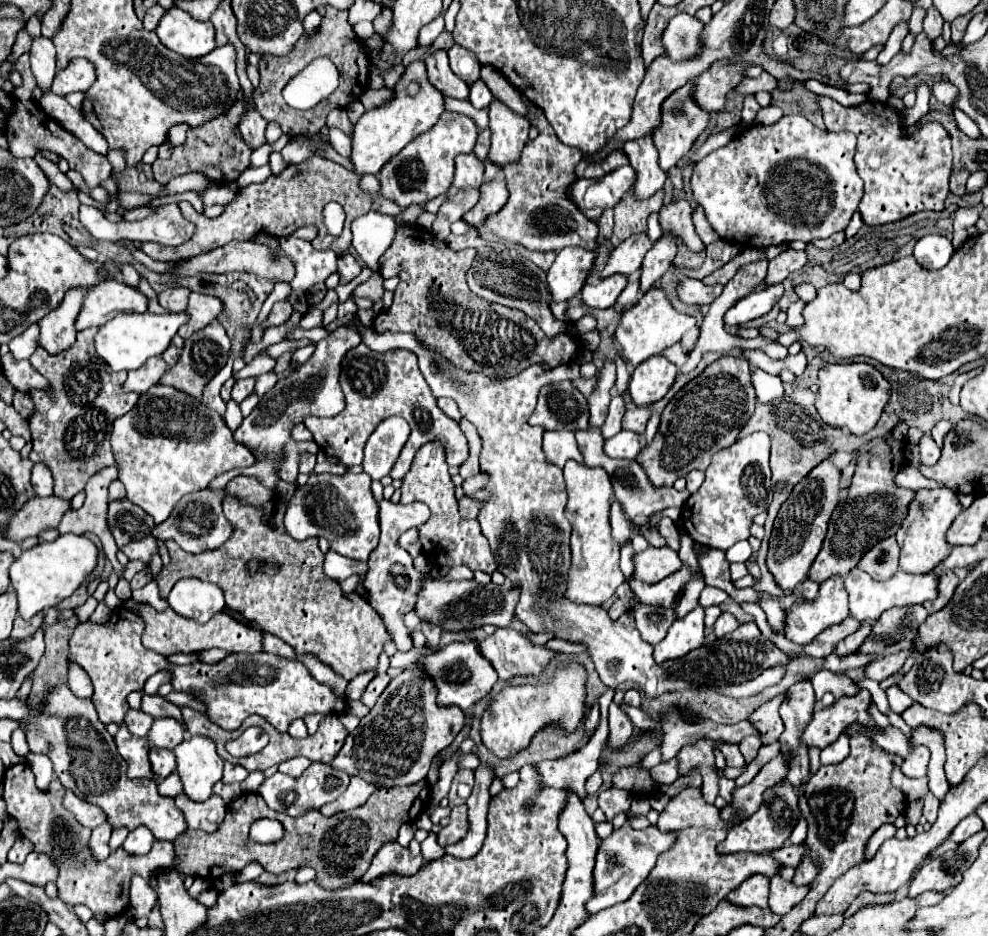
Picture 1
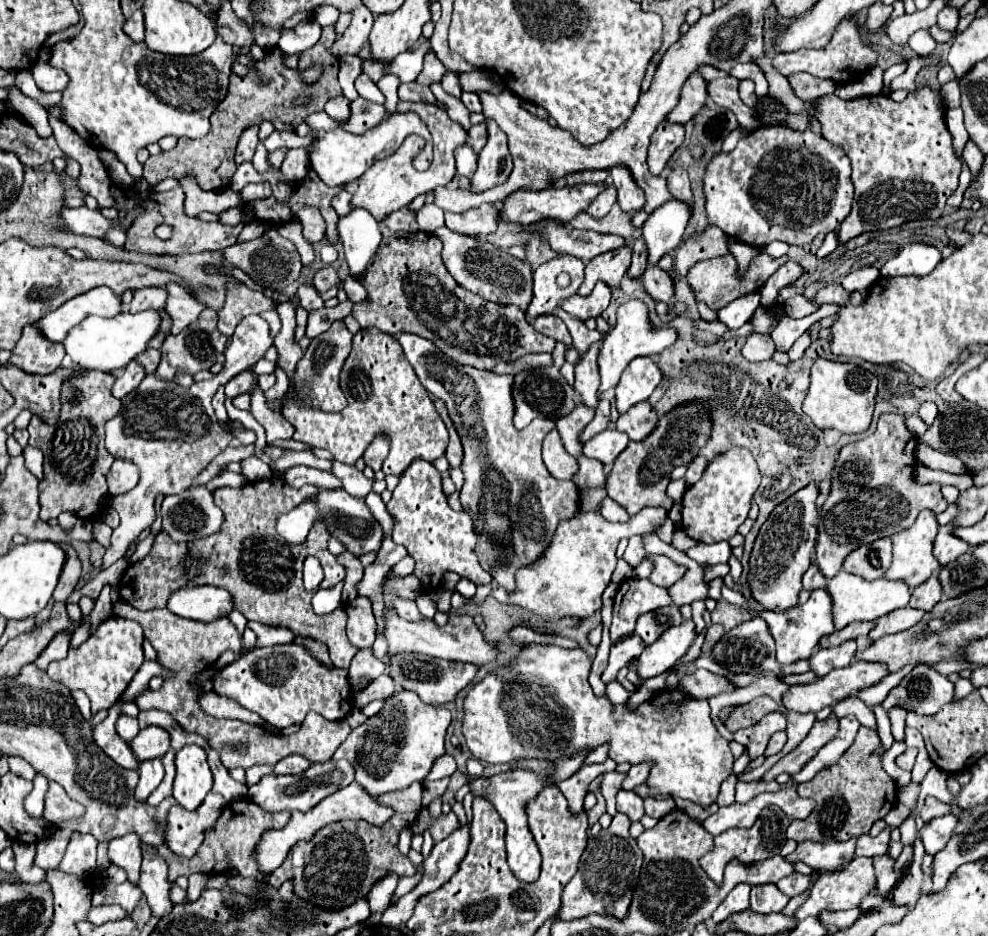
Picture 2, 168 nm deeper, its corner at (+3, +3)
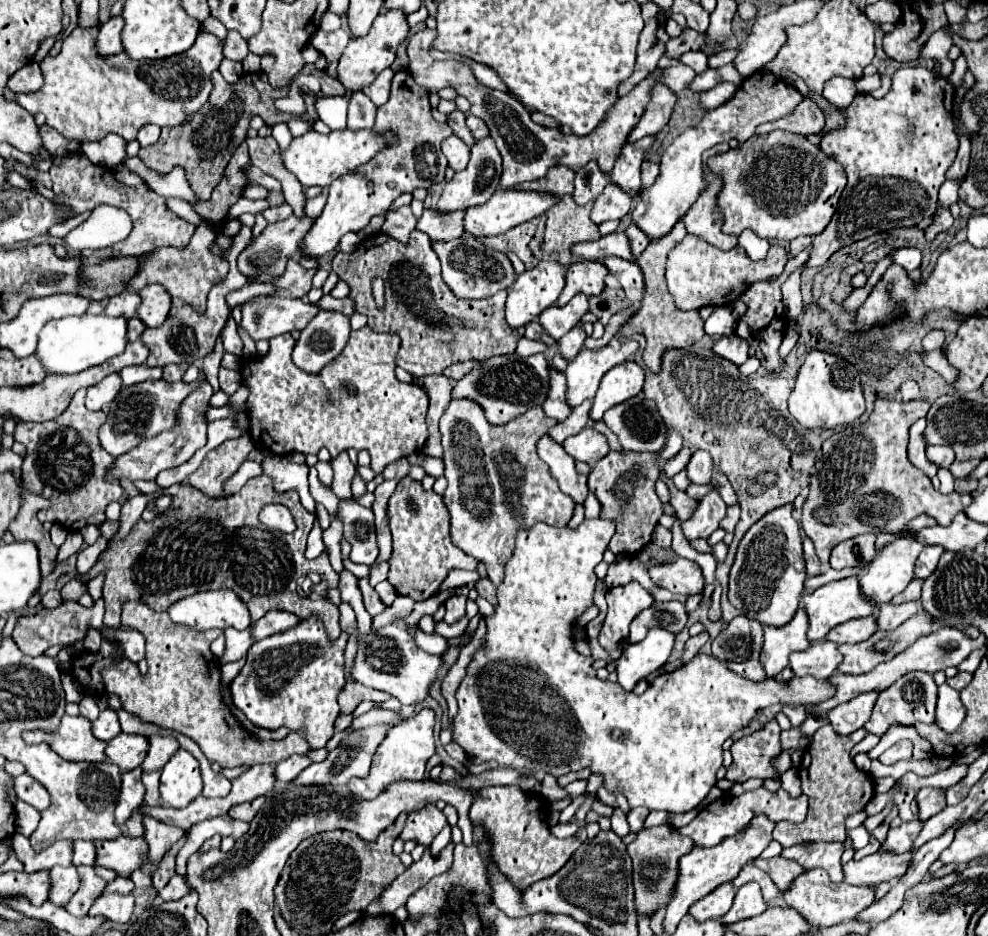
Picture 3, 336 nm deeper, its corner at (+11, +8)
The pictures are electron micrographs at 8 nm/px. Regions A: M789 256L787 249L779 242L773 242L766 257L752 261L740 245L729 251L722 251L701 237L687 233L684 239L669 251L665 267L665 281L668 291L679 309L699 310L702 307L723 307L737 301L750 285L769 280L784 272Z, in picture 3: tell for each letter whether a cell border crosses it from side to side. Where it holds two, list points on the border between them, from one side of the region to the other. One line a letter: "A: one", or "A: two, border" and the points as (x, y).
A: one

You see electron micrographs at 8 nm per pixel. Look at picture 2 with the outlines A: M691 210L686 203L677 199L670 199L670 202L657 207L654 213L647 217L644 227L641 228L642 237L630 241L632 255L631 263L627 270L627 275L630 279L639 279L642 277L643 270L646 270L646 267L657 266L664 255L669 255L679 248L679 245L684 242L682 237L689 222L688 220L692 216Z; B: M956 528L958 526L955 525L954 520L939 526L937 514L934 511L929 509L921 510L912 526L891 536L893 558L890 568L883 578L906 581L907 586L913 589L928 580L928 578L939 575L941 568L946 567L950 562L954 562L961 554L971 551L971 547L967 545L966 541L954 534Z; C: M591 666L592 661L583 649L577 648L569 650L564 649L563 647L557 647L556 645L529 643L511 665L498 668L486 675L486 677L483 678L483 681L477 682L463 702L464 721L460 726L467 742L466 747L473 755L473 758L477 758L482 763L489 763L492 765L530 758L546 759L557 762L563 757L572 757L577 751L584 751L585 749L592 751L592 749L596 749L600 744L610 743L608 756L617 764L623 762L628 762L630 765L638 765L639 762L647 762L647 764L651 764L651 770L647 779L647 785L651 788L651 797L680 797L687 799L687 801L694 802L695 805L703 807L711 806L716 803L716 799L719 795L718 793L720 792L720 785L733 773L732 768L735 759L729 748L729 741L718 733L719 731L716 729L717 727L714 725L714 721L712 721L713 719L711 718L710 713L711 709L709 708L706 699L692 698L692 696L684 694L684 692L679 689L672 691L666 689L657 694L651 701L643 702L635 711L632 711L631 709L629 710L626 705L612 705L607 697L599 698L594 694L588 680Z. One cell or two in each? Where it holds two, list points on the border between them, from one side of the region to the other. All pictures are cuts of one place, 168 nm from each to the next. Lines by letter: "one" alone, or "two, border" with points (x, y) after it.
A: two, border (642, 236), (646, 249), (647, 266)
B: two, border (939, 526), (934, 538), (932, 553), (942, 567)
C: one

